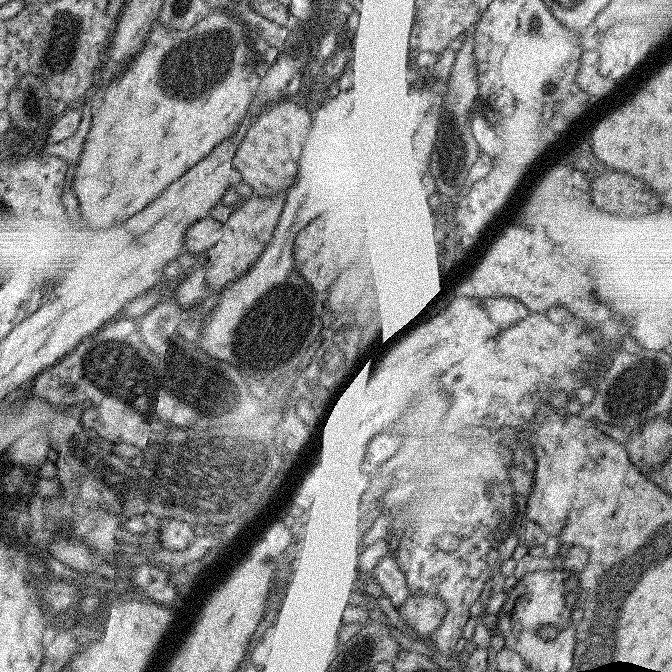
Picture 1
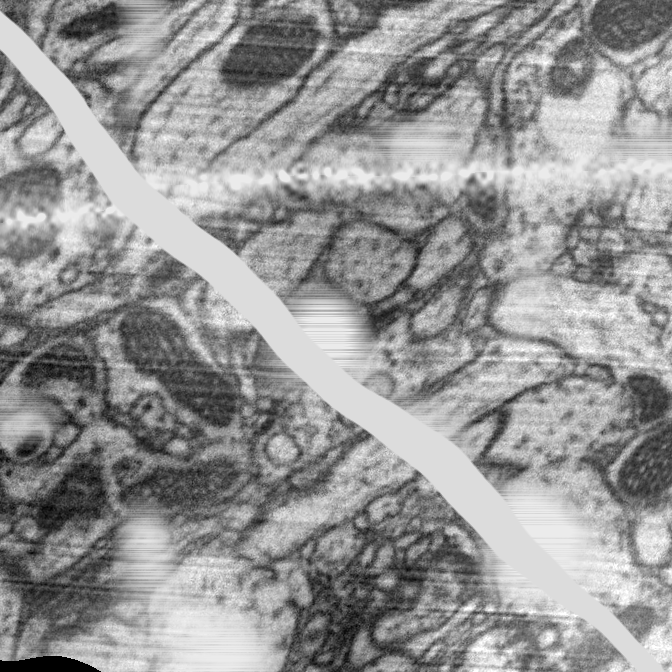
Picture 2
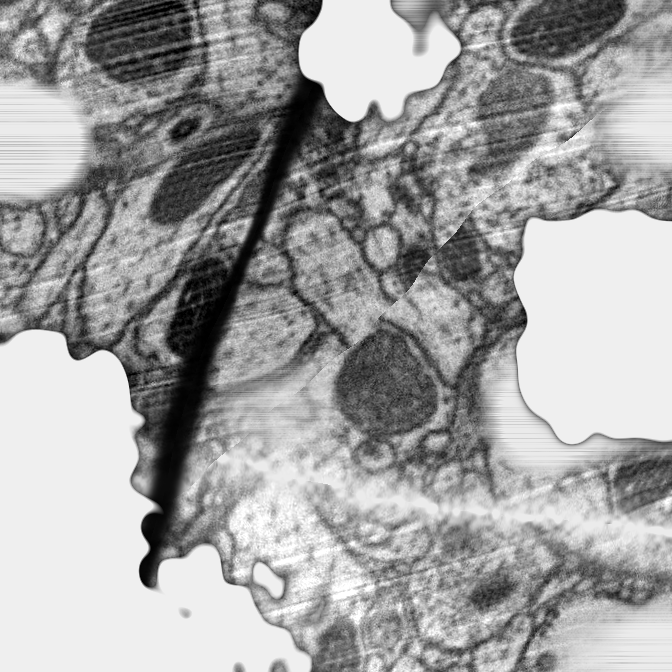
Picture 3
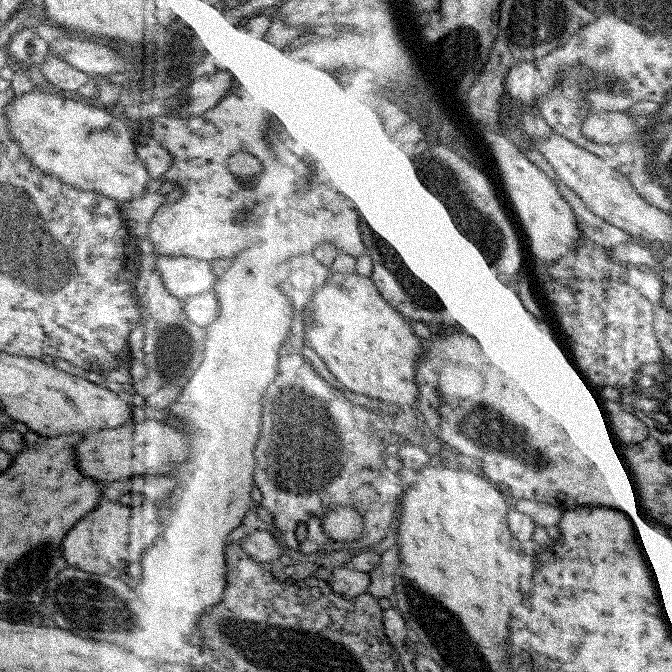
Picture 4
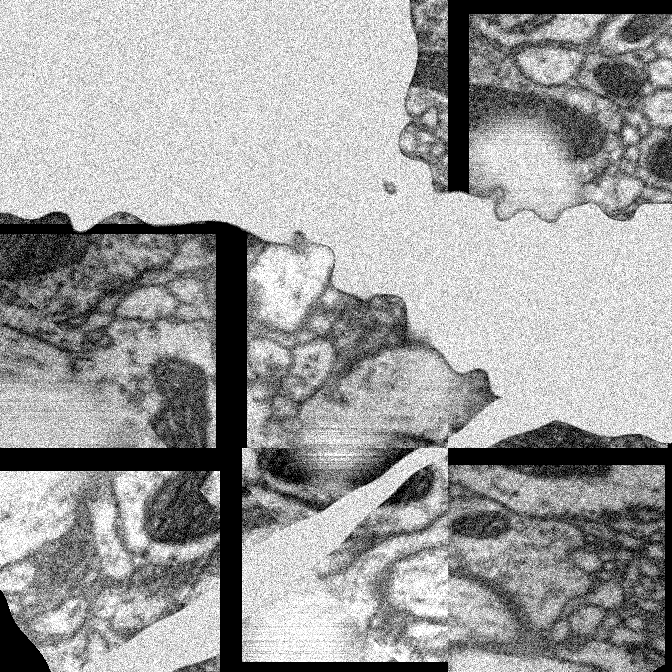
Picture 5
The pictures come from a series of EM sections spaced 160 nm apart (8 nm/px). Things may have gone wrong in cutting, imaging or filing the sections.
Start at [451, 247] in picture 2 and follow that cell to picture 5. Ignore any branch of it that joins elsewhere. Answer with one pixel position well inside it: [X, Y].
[153, 302]

